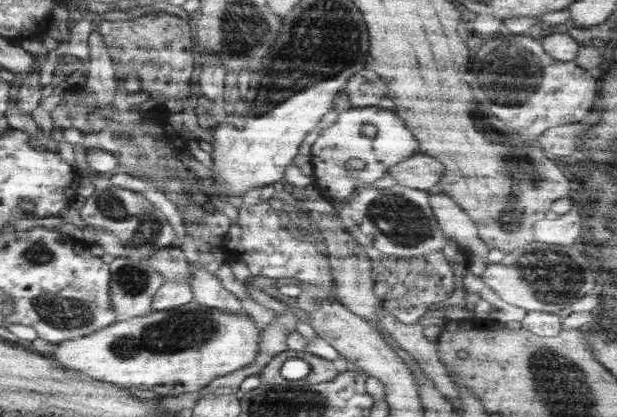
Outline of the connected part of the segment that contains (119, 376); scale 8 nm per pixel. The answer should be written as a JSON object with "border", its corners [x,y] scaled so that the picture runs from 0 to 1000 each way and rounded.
{"border":[[[311,719],[306,729],[274,743],[261,748],[245,743],[238,755],[186,770],[160,796],[96,820],[79,854],[86,854],[89,868],[102,873],[105,894],[118,890],[196,933],[251,935],[261,950],[284,950],[319,942],[352,906],[404,878],[418,842],[421,794],[423,787],[397,746],[392,753],[374,753],[319,729]]]}

